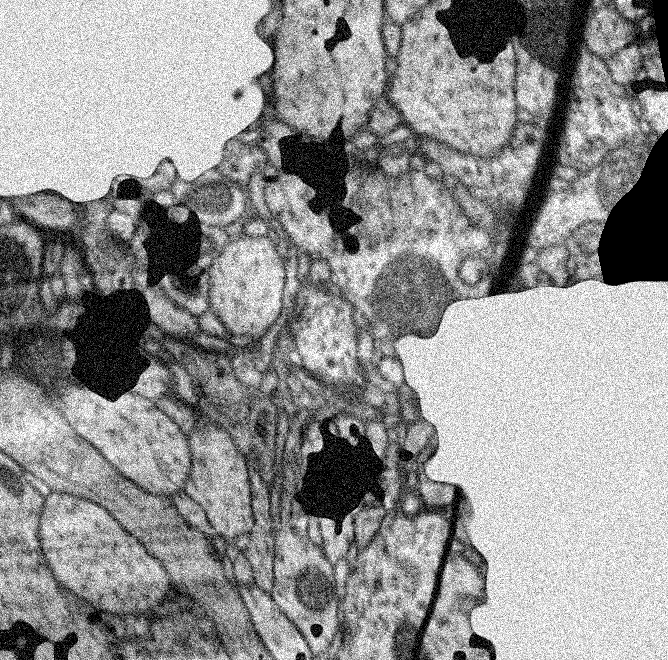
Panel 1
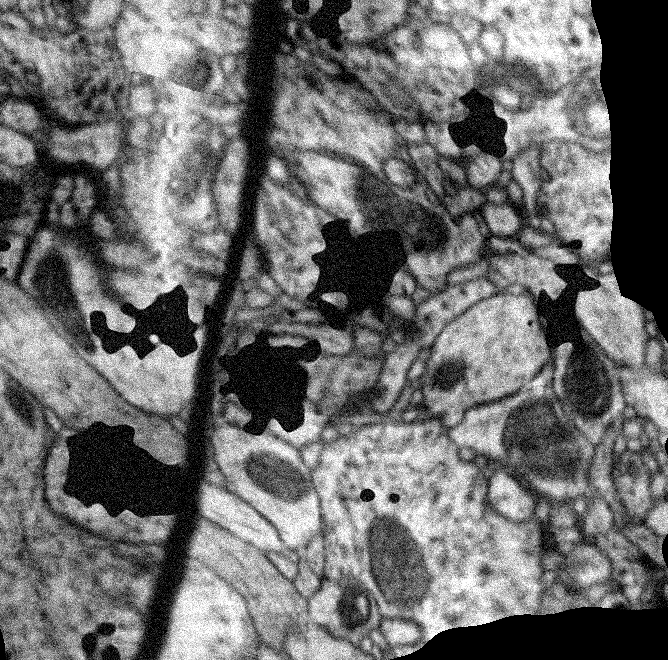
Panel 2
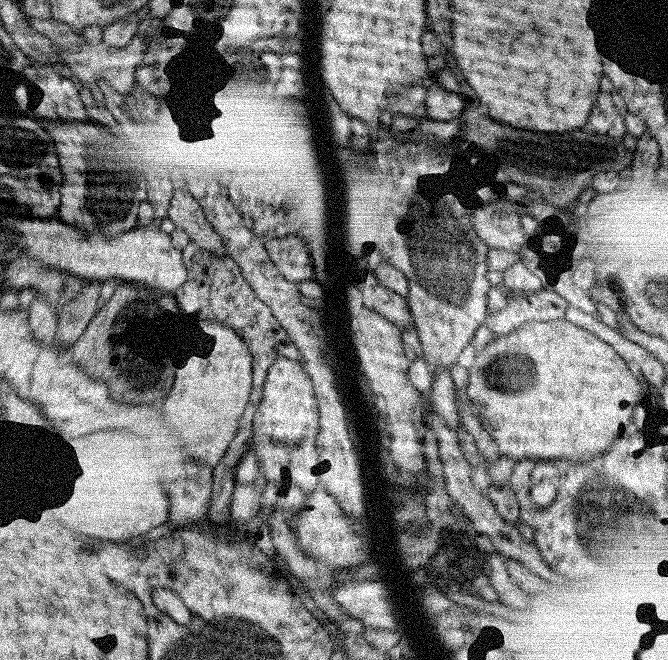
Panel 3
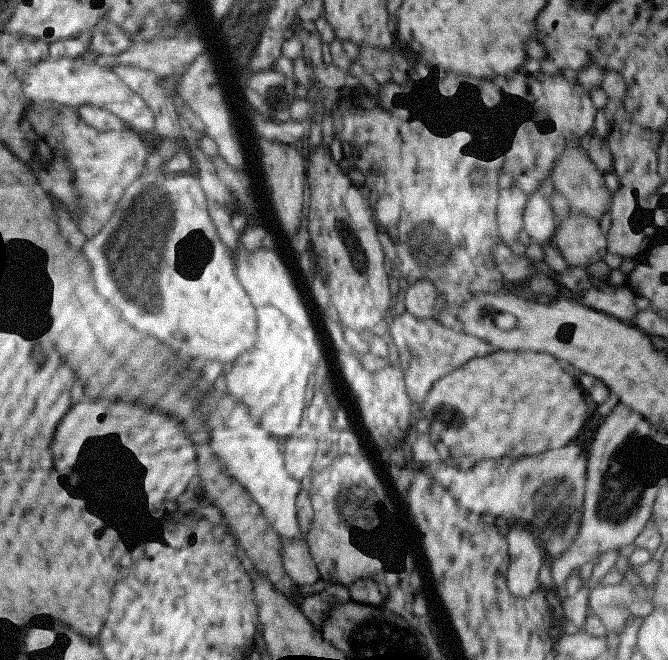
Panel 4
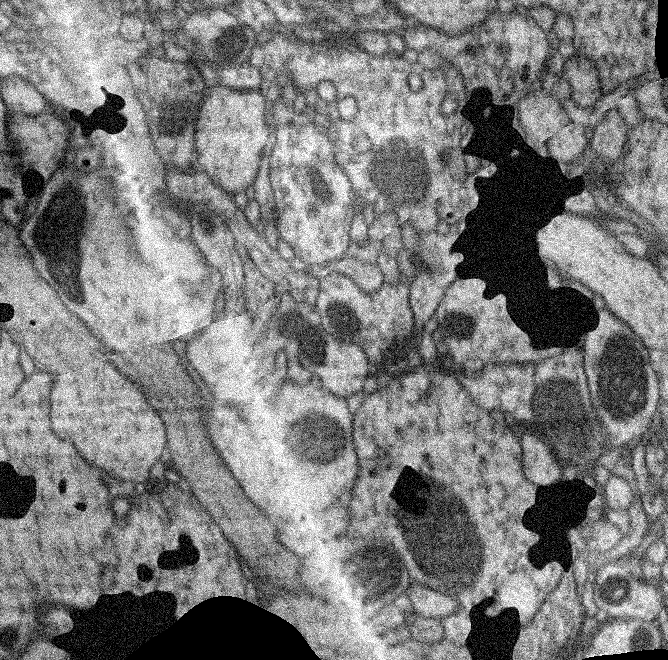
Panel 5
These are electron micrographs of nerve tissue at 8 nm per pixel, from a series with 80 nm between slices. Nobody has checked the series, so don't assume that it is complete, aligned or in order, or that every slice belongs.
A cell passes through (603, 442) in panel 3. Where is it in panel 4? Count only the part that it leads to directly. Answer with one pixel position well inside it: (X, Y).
(508, 401)

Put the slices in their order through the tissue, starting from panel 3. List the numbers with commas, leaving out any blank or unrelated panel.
3, 1, 2, 5, 4

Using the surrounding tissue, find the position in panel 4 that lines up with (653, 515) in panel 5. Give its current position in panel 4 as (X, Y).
(633, 627)

